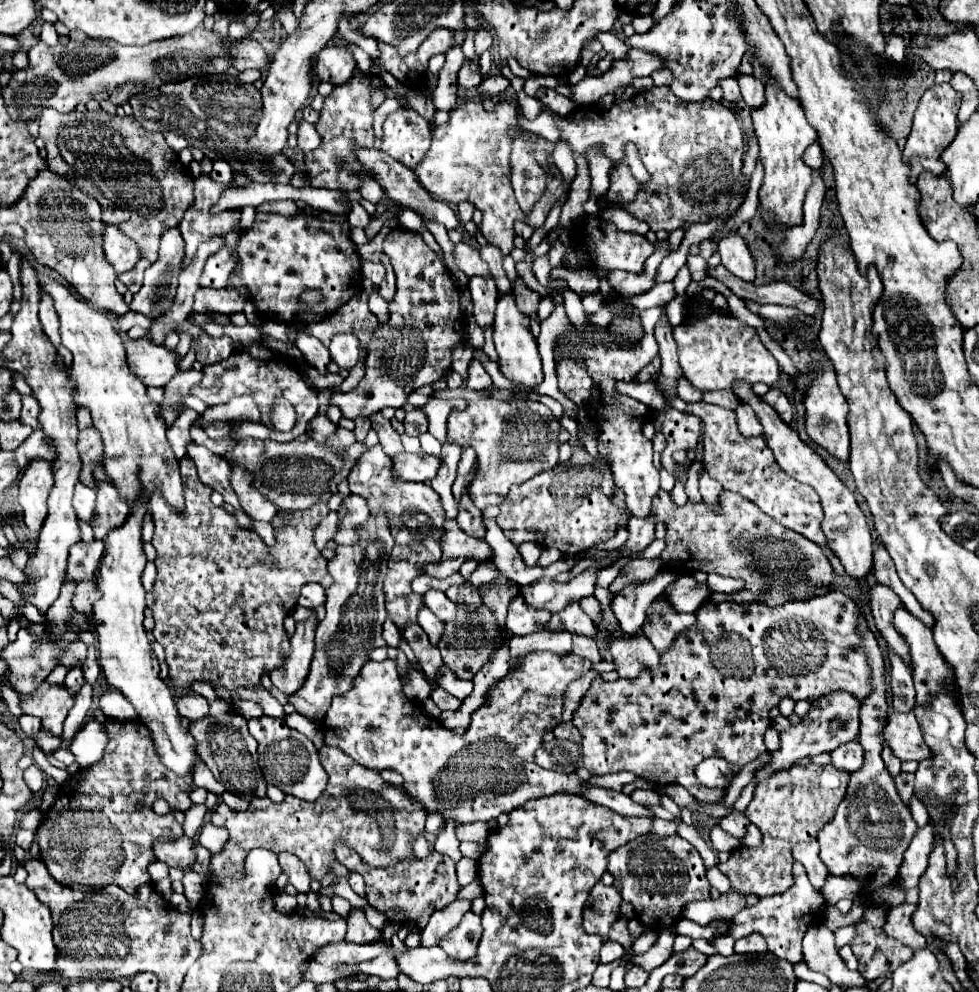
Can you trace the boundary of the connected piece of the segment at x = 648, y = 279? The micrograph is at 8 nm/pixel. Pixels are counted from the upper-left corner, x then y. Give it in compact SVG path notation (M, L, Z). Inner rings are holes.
M657 247L653 255L647 257L643 271L641 273L629 273L629 271L609 271L607 275L607 283L621 293L623 297L635 297L641 295L645 291L649 291L655 285L655 277L657 277L657 267L663 261L663 257L667 257L671 253L671 249L665 247Z

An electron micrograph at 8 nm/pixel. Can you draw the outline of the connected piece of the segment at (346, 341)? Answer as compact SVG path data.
M345 333L345 335L335 335L331 345L329 345L331 359L341 367L351 371L357 361L359 361L359 341L355 335Z

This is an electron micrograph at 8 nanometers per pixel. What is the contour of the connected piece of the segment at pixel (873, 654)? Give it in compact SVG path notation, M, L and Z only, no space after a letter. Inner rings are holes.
M861 617L859 633L863 645L869 653L869 665L873 673L873 693L861 705L861 733L859 743L865 749L865 763L859 771L851 775L847 795L837 807L837 813L829 825L819 831L819 857L827 865L831 875L853 875L855 879L871 879L871 887L867 887L865 895L873 893L875 889L889 885L895 881L899 865L903 861L903 853L909 847L917 825L911 817L911 811L901 803L895 783L887 773L883 759L881 759L881 729L887 721L887 685L885 685L885 669L881 649L875 641L875 635L869 631L865 619Z

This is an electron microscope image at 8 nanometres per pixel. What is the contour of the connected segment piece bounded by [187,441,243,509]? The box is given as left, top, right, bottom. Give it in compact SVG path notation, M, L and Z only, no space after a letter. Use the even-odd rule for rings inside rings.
M193 441L187 445L187 455L197 465L199 479L205 485L209 485L215 491L223 493L225 501L229 505L233 505L235 509L243 509L241 499L237 497L237 493L235 493L235 489L231 485L231 465L221 455L215 455L209 449L205 449L201 445L195 445Z

